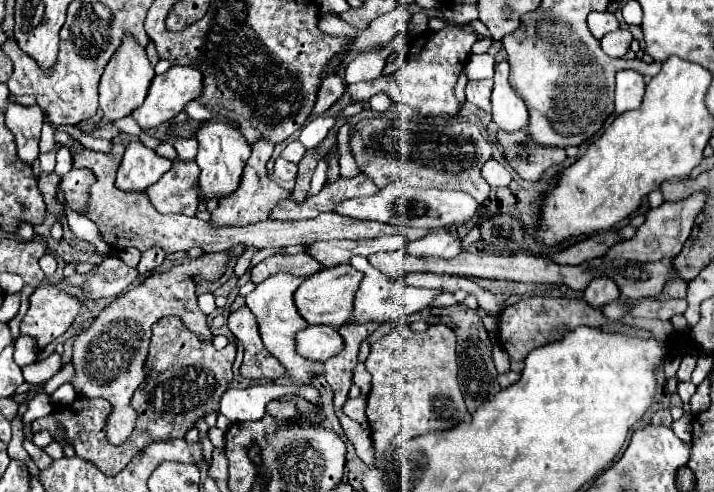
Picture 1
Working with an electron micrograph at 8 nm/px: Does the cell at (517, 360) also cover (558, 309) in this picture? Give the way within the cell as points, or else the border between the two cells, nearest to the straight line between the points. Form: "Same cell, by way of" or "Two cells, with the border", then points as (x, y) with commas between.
Same cell, by way of (525, 324)

